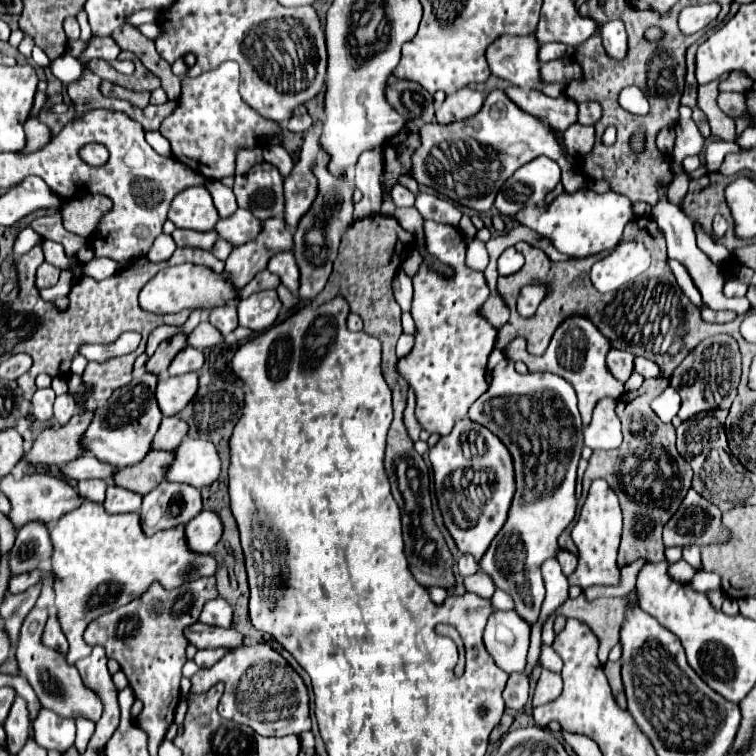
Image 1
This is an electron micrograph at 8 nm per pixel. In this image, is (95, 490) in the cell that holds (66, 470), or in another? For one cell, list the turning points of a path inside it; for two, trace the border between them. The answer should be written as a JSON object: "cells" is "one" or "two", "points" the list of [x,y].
{"cells":"two","points":[[74,484],[76,482],[81,482],[89,479],[102,479],[105,480],[108,484]]}

